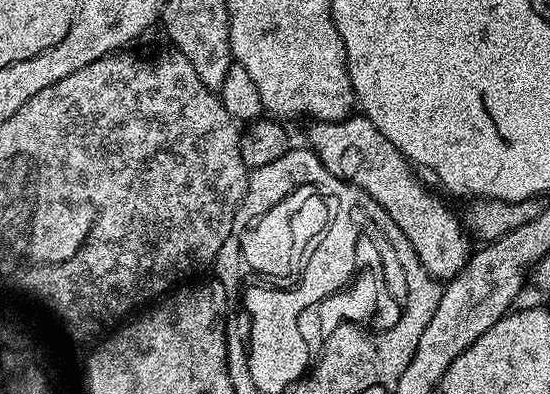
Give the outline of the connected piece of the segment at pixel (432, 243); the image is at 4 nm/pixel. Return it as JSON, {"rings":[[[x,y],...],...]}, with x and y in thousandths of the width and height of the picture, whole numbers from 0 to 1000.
{"rings":[[[638,292],[622,307],[573,307],[562,322],[565,325],[562,365],[578,391],[578,404],[600,437],[602,452],[616,449],[622,459],[638,459],[647,477],[660,480],[669,497],[680,500],[682,515],[691,528],[704,530],[711,556],[725,571],[722,576],[725,589],[740,602],[744,619],[762,647],[769,678],[798,716],[811,718],[820,706],[831,703],[856,657],[856,604],[851,599],[842,563],[840,571],[833,563],[831,546],[785,482],[767,472],[765,454],[751,439],[755,431],[749,426],[747,411],[738,406],[738,396],[664,292]]]}

